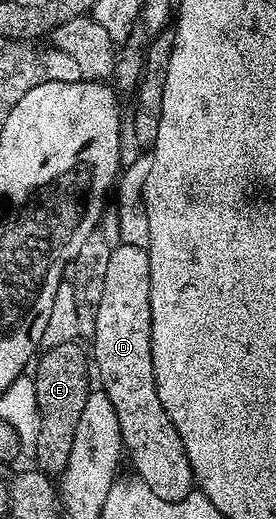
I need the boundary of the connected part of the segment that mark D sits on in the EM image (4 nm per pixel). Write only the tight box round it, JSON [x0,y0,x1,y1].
[93,243,195,503]

